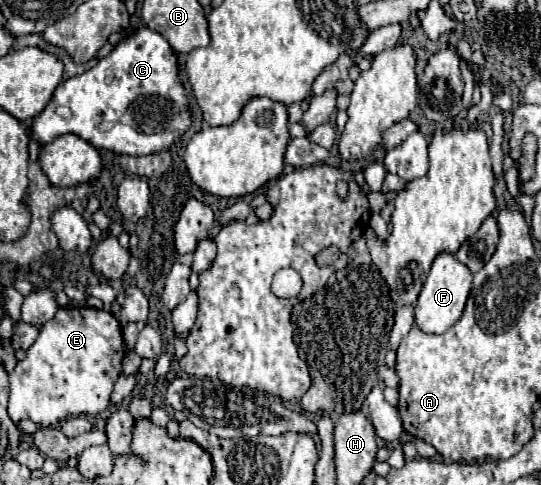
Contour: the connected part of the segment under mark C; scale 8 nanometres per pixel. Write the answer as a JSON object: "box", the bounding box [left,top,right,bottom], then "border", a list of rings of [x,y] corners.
{"box":[32,25,190,155],"border":[[[142,25],[120,41],[116,49],[108,57],[100,59],[92,69],[70,77],[66,83],[62,81],[56,87],[50,103],[32,119],[32,137],[40,145],[46,145],[64,133],[74,133],[90,141],[94,147],[108,149],[116,155],[152,155],[170,149],[170,145],[182,137],[190,125],[190,101],[178,77],[178,57],[160,33]]]}

